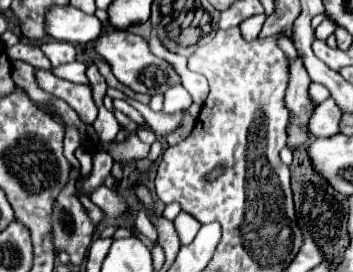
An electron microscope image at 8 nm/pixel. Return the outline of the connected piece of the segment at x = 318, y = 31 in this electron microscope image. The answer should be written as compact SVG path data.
M325 16L325 20L315 28L315 36L319 36L321 40L327 40L335 30L337 30L337 24L329 16Z

